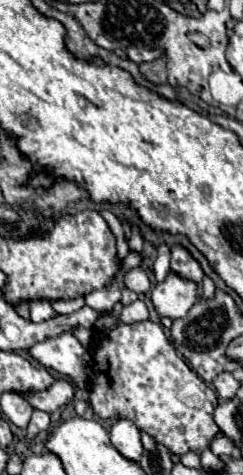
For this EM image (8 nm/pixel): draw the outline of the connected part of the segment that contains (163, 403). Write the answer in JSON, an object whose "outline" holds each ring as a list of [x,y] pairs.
{"outline":[[[117,303],[111,313],[99,315],[93,325],[95,333],[105,331],[105,335],[101,337],[99,345],[93,351],[93,377],[89,387],[89,405],[93,407],[95,415],[99,415],[101,419],[133,421],[139,431],[151,435],[155,443],[167,447],[167,451],[173,455],[185,455],[187,451],[201,455],[219,433],[217,423],[213,421],[213,411],[217,407],[217,393],[207,383],[203,383],[177,355],[175,347],[169,343],[159,323],[147,319],[147,321],[125,325],[121,323],[119,315],[121,315],[121,303]]]}

